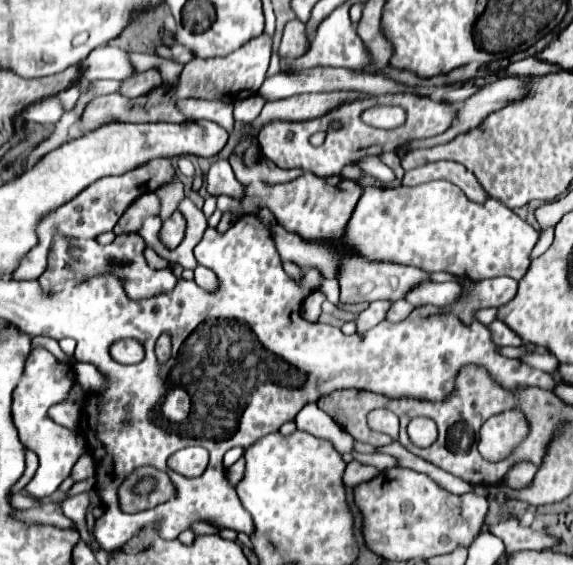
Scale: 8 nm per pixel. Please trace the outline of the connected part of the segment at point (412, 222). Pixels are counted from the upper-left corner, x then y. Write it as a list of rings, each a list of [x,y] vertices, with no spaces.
[[[437,180],[421,184],[415,188],[395,186],[395,188],[365,188],[341,238],[331,240],[305,240],[299,234],[289,234],[281,226],[273,226],[273,240],[281,260],[291,260],[301,268],[319,266],[325,278],[337,278],[341,270],[343,256],[359,256],[367,262],[399,262],[405,266],[415,266],[425,272],[449,272],[467,280],[485,280],[495,276],[511,276],[521,280],[529,268],[529,254],[539,240],[539,232],[533,230],[523,218],[519,218],[511,208],[507,208],[497,198],[487,198],[485,202],[471,202],[455,184]]]

